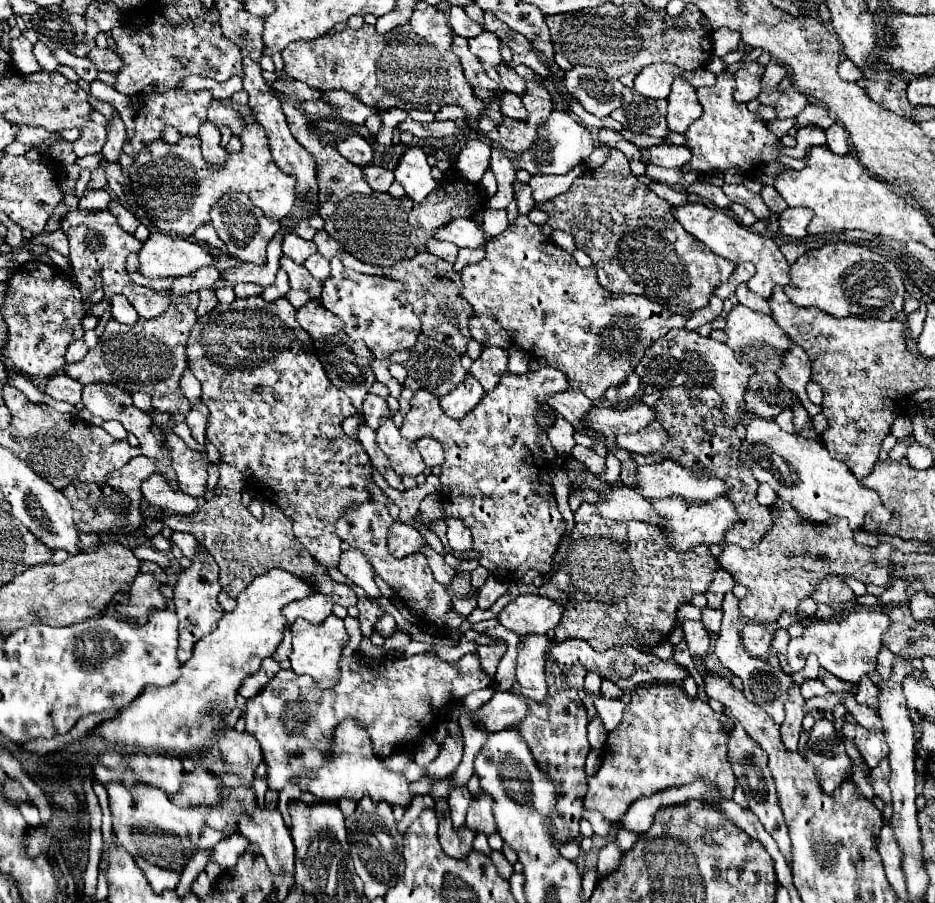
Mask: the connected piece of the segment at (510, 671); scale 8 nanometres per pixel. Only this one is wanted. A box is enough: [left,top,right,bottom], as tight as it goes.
[484,626,519,691]

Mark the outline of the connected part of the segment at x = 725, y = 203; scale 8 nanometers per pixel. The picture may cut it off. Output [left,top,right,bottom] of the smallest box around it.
[685,182,731,208]

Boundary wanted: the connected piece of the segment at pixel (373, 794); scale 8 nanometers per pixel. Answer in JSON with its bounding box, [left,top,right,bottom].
[268,718,411,806]

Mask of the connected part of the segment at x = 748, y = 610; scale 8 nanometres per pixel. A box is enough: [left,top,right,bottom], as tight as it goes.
[717,500,895,624]

